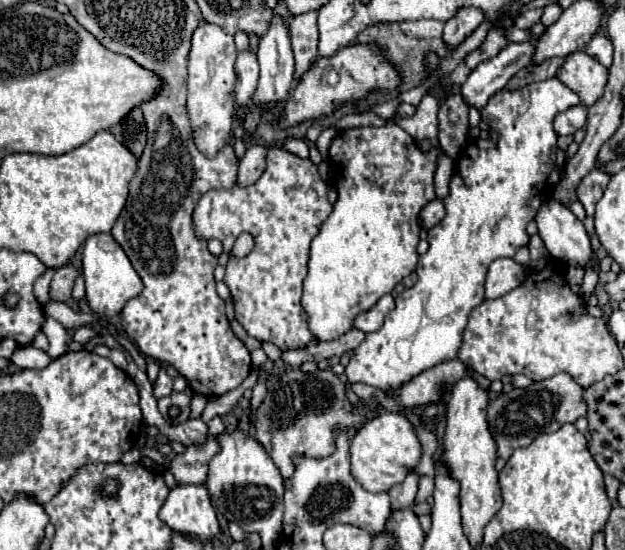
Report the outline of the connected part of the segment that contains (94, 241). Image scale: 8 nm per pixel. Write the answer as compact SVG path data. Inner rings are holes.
M94 234L88 236L82 250L82 274L86 280L86 300L94 314L100 318L112 318L122 312L124 304L138 296L144 288L140 276L132 268L126 252L110 234Z

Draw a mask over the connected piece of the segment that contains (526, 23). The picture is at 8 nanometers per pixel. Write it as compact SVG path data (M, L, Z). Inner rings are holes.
M536 8L536 10L528 10L528 12L524 12L524 14L520 14L520 16L516 18L516 28L526 30L526 28L534 26L534 24L540 20L540 16L542 16L542 8Z

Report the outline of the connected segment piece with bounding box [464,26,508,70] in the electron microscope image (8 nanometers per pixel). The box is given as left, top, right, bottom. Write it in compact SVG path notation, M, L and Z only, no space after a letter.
M500 26L500 28L492 28L492 30L488 32L484 44L482 44L480 48L476 48L474 52L466 54L464 62L466 62L466 66L468 66L470 70L474 70L480 62L486 62L486 60L494 58L494 56L508 44L508 40L506 40L506 36L504 36L504 30L506 30L504 26Z

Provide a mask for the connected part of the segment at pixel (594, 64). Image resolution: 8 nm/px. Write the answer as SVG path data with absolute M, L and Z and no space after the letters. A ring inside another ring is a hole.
M578 50L566 56L562 68L558 68L556 78L576 92L584 106L592 106L604 92L608 70L598 64L598 60Z

